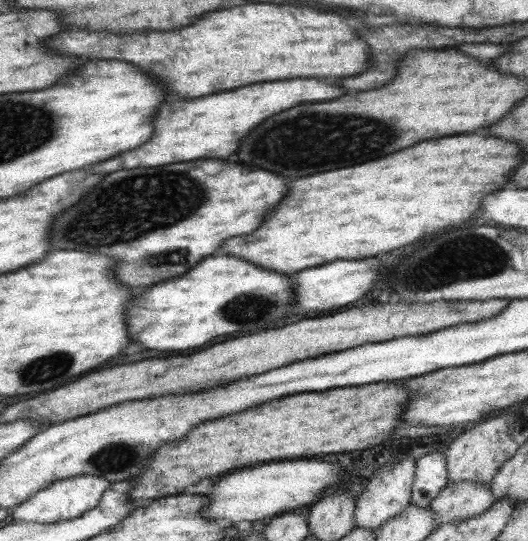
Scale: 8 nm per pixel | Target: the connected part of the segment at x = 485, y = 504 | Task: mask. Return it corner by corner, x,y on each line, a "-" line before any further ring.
447,482
436,498
428,505
430,512
440,520
440,524
454,524
470,516
482,514
495,502
489,484
472,482

